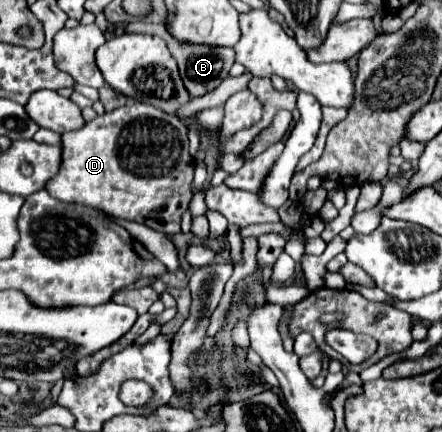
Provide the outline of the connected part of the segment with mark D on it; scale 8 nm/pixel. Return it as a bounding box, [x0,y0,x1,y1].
[46,101,192,235]

